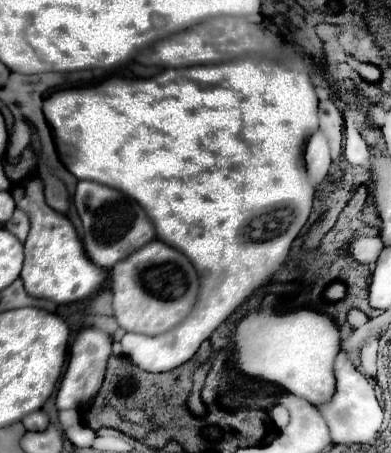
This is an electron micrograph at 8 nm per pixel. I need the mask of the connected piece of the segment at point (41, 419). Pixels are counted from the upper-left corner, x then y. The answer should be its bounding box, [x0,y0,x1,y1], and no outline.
[23,410,49,432]

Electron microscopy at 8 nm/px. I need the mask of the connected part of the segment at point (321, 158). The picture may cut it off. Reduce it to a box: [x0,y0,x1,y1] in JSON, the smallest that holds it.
[305,130,331,184]

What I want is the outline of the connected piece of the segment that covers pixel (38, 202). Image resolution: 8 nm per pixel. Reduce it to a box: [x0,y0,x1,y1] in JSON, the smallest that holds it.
[13,176,107,304]

